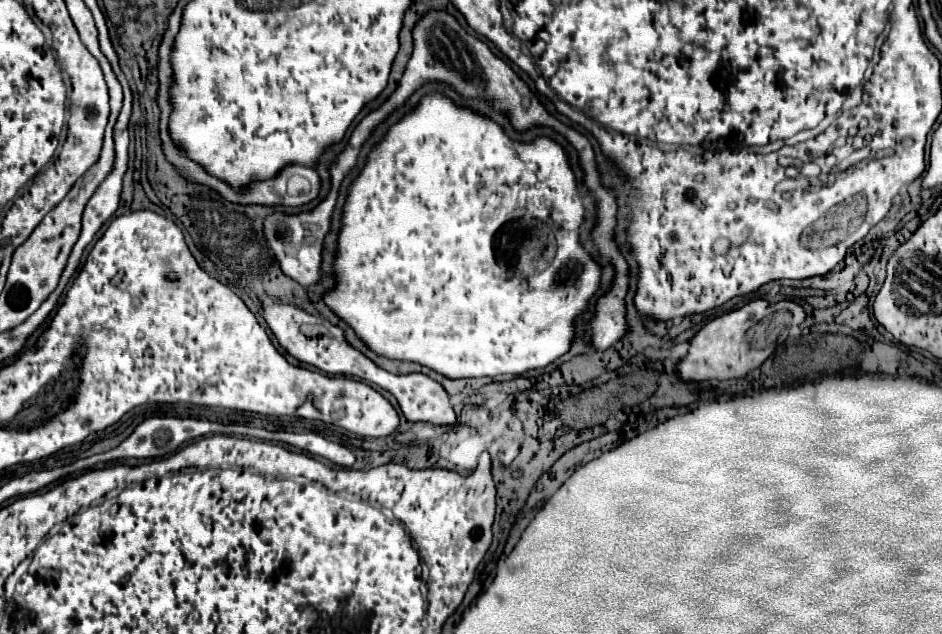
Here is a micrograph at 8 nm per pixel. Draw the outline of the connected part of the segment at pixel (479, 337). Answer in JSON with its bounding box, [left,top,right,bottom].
[325,94,601,378]

